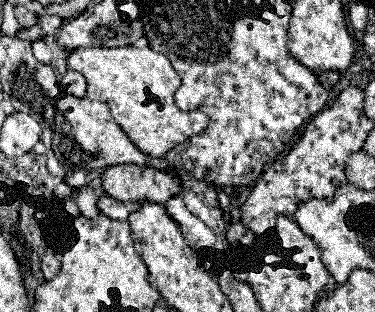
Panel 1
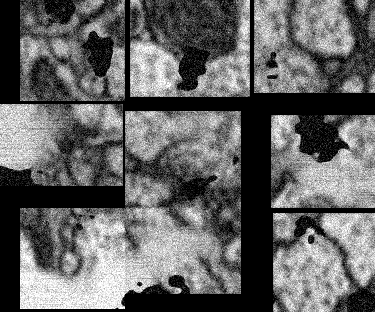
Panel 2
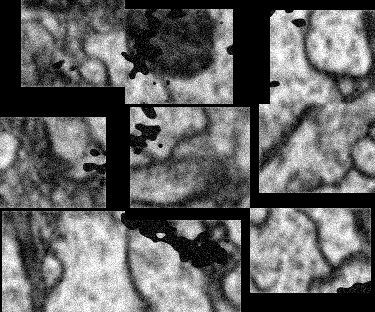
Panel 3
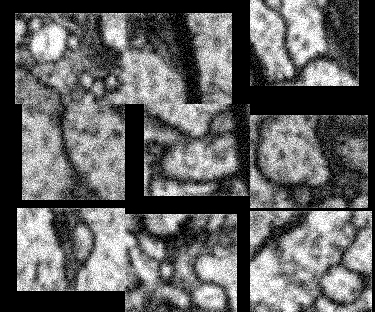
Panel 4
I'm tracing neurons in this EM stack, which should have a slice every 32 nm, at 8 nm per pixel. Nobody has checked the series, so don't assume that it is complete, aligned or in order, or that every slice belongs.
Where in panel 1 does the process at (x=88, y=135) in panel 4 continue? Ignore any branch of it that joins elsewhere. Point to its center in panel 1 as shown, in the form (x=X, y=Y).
(x=177, y=271)

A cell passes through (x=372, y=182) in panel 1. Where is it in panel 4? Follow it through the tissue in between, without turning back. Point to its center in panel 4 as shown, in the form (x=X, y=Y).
(x=344, y=287)

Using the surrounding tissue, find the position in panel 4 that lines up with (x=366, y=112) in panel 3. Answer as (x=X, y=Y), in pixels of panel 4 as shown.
(x=341, y=238)

